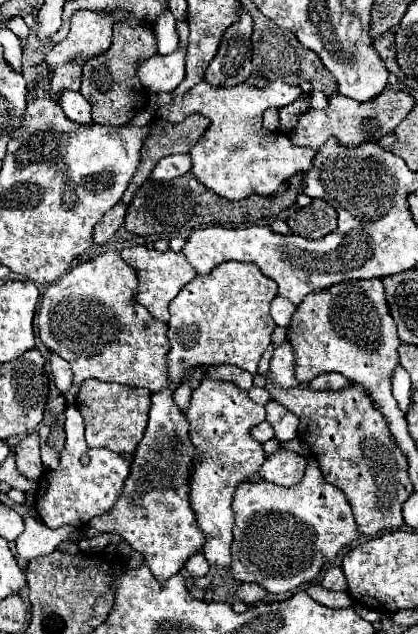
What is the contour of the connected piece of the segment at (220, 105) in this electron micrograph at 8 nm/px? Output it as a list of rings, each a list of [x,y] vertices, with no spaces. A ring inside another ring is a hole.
[[[202,80],[200,84],[196,84],[188,94],[176,96],[172,102],[160,106],[156,112],[158,116],[164,116],[164,120],[184,120],[184,116],[188,114],[202,114],[210,120],[210,126],[206,128],[206,132],[202,134],[202,138],[192,146],[190,150],[190,158],[192,158],[192,174],[212,192],[216,192],[218,196],[226,198],[226,200],[244,200],[252,194],[260,194],[260,196],[272,196],[278,192],[278,188],[294,174],[298,172],[306,172],[306,168],[310,168],[312,158],[314,158],[314,150],[312,148],[300,148],[294,146],[286,134],[282,132],[270,132],[262,126],[262,114],[266,108],[270,106],[288,106],[292,104],[298,96],[302,94],[300,88],[296,86],[288,86],[282,82],[270,82],[266,86],[254,86],[250,82],[244,84],[236,84],[232,88],[220,88],[214,86],[206,80]]]

